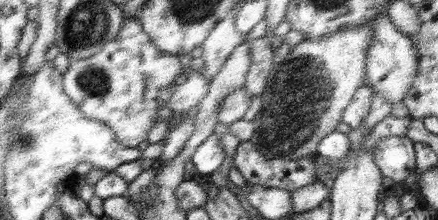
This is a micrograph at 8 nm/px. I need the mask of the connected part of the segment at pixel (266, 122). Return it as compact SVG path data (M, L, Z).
M370 23L361 26L346 26L342 31L326 34L320 39L305 39L290 51L286 59L275 63L266 80L266 89L254 96L249 111L243 118L252 121L254 135L251 142L267 158L303 158L317 153L320 140L332 133L343 119L343 112L351 103L355 92L363 87L366 72L366 50L372 42Z

